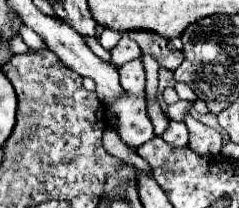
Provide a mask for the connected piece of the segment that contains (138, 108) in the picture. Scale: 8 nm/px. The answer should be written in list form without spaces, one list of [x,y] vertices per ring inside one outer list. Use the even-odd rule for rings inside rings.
[[[135,59],[119,67],[119,75],[123,93],[117,101],[107,105],[107,111],[113,115],[113,125],[121,141],[127,147],[137,149],[155,135],[145,109],[145,71],[141,61]]]

